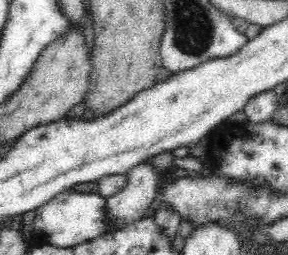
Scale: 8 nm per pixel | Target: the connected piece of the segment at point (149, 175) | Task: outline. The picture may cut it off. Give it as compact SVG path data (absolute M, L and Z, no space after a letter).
M150 162L142 163L127 172L125 187L104 200L104 215L108 231L121 229L144 218L158 190L158 172Z

